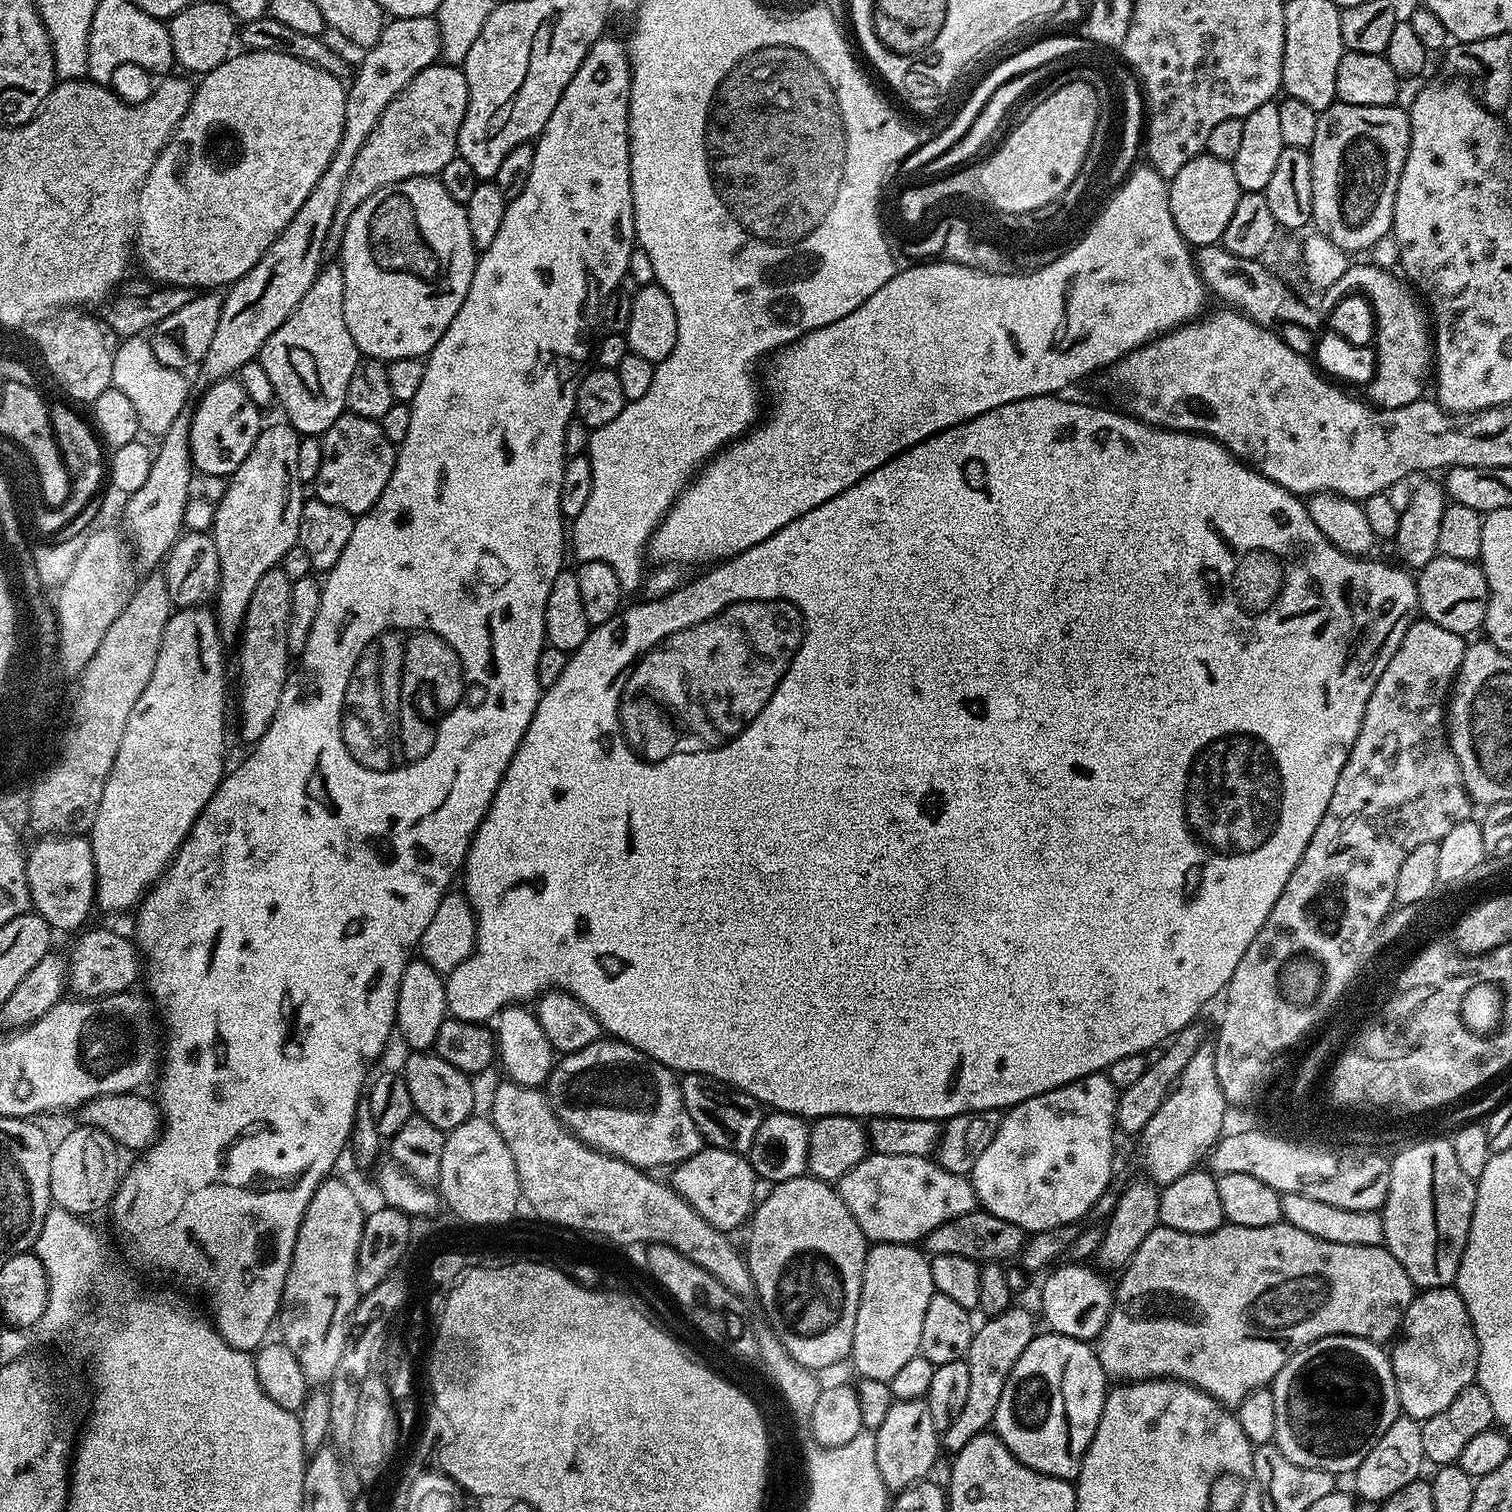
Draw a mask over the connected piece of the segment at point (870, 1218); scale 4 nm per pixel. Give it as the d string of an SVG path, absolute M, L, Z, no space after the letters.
M873 1151L839 1180L838 1191L842 1202L846 1202L846 1210L854 1214L864 1239L872 1244L915 1245L934 1226L942 1226L942 1222L978 1208L971 1179L950 1174L927 1156Z

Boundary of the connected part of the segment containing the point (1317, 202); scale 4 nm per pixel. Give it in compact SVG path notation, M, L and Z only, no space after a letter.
M1331 104L1320 113L1318 130L1310 149L1312 157L1312 224L1334 246L1342 251L1355 254L1372 248L1392 226L1391 191L1384 192L1388 180L1388 164L1392 170L1399 169L1406 162L1410 146L1410 118L1407 111L1396 104L1386 106L1354 106L1353 104Z

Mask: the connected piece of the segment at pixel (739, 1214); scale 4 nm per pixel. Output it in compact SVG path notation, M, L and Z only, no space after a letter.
M705 1146L698 1154L680 1161L671 1169L670 1187L675 1190L699 1216L706 1218L710 1226L719 1232L735 1233L735 1228L743 1229L754 1211L757 1198L754 1186L756 1171L747 1155L730 1150Z

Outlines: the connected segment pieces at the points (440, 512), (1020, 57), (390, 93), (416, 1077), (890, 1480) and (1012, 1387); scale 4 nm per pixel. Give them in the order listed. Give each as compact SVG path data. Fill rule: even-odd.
M601 38L593 42L592 48L582 62L582 66L578 66L570 86L566 86L562 98L558 98L558 106L554 106L554 114L550 114L550 122L546 122L544 131L540 133L535 141L534 170L530 170L530 182L526 182L526 190L522 190L522 194L518 194L518 198L507 201L502 226L498 226L498 235L495 236L494 242L490 242L488 248L479 253L474 278L470 282L466 302L462 302L462 310L458 310L458 314L454 318L454 322L450 322L446 334L442 334L442 338L426 357L424 373L422 374L422 386L418 386L418 394L414 394L410 405L412 409L410 430L406 433L404 441L398 446L396 465L390 474L390 482L386 482L386 490L382 490L378 502L374 502L371 510L365 512L363 516L355 517L350 542L346 542L346 550L342 550L342 558L338 558L338 562L334 562L332 569L323 577L321 608L318 610L317 617L314 618L308 644L305 646L304 652L298 656L300 665L297 668L295 665L294 671L289 675L286 686L282 690L282 698L278 702L278 710L274 714L266 734L262 734L262 738L257 740L254 747L249 751L253 752L233 772L231 769L220 781L218 790L212 795L210 802L206 802L202 814L198 814L194 826L189 830L188 837L182 842L179 850L176 851L176 857L165 868L164 875L156 881L154 887L145 892L143 900L140 901L134 912L134 915L136 915L134 943L142 953L142 976L145 981L148 979L148 992L152 995L153 1000L151 1000L151 1003L154 1005L159 1019L160 1016L164 1019L164 1032L168 1035L168 1041L165 1044L163 1041L162 1044L162 1067L158 1072L158 1081L160 1080L158 1107L162 1117L160 1134L156 1143L145 1148L142 1154L133 1159L136 1161L133 1162L132 1169L129 1172L127 1169L121 1175L120 1183L117 1185L110 1203L112 1228L116 1231L121 1246L128 1251L128 1256L134 1263L141 1264L144 1268L153 1268L156 1272L165 1272L166 1275L173 1276L174 1279L181 1280L182 1283L189 1284L192 1288L197 1288L208 1299L208 1308L212 1311L210 1319L218 1335L231 1348L237 1348L249 1354L255 1353L260 1345L269 1339L268 1331L271 1328L273 1331L274 1325L277 1323L282 1290L286 1286L286 1274L290 1270L290 1262L294 1254L294 1242L298 1238L298 1230L302 1226L306 1206L310 1206L310 1198L314 1198L314 1190L318 1190L318 1186L322 1181L333 1175L332 1167L335 1166L340 1151L349 1147L352 1128L356 1124L356 1107L365 1095L366 1085L370 1080L368 1071L371 1070L372 1063L383 1054L388 1039L394 1036L396 1003L398 1002L398 990L402 982L402 974L406 970L408 961L413 959L414 949L419 945L423 931L430 924L430 920L434 917L434 912L438 910L445 893L453 887L452 879L455 876L457 879L458 873L463 869L464 859L468 856L468 848L472 845L472 838L476 835L478 826L482 822L482 818L506 774L506 766L510 766L510 758L514 758L514 754L530 726L530 718L534 718L534 710L540 701L542 689L536 677L536 667L538 666L538 654L546 647L544 638L546 598L550 598L550 586L554 586L554 578L558 578L558 574L565 567L564 552L566 556L566 521L560 515L560 491L562 490L562 478L564 477L566 463L564 432L568 425L573 423L576 411L576 391L580 385L580 377L584 375L590 364L588 339L592 336L592 327L596 324L596 315L600 312L600 303L604 299L607 301L621 287L620 279L623 281L627 277L630 254L636 244L636 227L634 226L634 214L632 213L630 150L628 149L628 107L630 106L632 66L628 62L625 45L621 41L619 44L616 40L608 39Z
M1083 35L1080 36L1054 36L1052 38L1044 38L998 63L971 92L960 110L955 114L949 126L946 127L938 136L930 139L928 142L924 143L923 141L920 145L917 145L915 151L911 152L904 159L900 167L901 173L921 173L925 166L930 164L930 162L948 152L948 150L956 145L959 140L965 136L966 132L970 130L970 126L972 126L974 120L976 120L986 102L994 96L996 90L998 90L1002 85L1007 85L1009 80L1042 65L1055 63L1056 59L1062 56L1068 56L1074 53L1078 54L1084 51L1087 47L1089 48L1089 41Z
M410 16L397 17L389 21L381 34L379 41L363 53L359 61L360 69L351 77L352 85L349 83L346 88L346 110L344 111L344 125L342 126L342 138L338 142L338 150L334 150L334 158L330 158L330 166L318 178L318 186L310 190L310 198L298 206L298 214L290 218L286 230L282 230L280 237L271 244L262 254L262 258L252 267L240 280L227 289L222 306L222 318L218 318L218 330L214 330L214 339L210 341L210 350L206 350L204 359L198 365L200 371L201 385L207 386L217 384L219 380L227 379L233 374L239 373L242 365L247 360L254 360L259 357L262 346L286 318L306 298L310 286L316 280L316 275L320 272L324 256L324 243L332 236L332 223L334 214L338 210L338 202L342 198L342 186L346 186L346 174L350 174L350 166L354 166L354 158L358 158L358 150L362 150L362 142L370 138L374 126L382 118L386 106L397 96L401 90L422 70L426 70L430 65L437 63L441 59L440 55L440 28L433 17Z
M416 1050L404 1064L402 1075L415 1115L426 1118L433 1126L438 1126L445 1134L461 1126L474 1115L472 1107L476 1104L476 1092L472 1089L469 1073L458 1070L446 1062L446 1058L437 1056L432 1050Z
M927 1399L896 1400L886 1413L882 1426L874 1429L876 1437L876 1465L878 1474L882 1474L882 1482L888 1487L889 1493L897 1494L904 1489L923 1481L928 1471L936 1464L936 1455L941 1455L942 1440L936 1431L934 1421L930 1418L930 1406Z
M1051 1330L1041 1331L1030 1342L1030 1346L1026 1346L1026 1350L1022 1350L1018 1362L1014 1362L1014 1370L1010 1370L1010 1378L1006 1378L1006 1387L1002 1389L1002 1399L998 1401L998 1410L994 1410L994 1418L992 1419L994 1434L1004 1443L1006 1450L1010 1450L1010 1454L1014 1454L1014 1458L1018 1458L1018 1462L1030 1466L1030 1470L1038 1470L1038 1474L1046 1474L1054 1478L1075 1481L1076 1477L1080 1475L1082 1458L1094 1438L1094 1430L1098 1430L1098 1418L1102 1418L1104 1398L1109 1391L1109 1377L1104 1375L1102 1366L1096 1357L1096 1349L1089 1341L1063 1336Z

